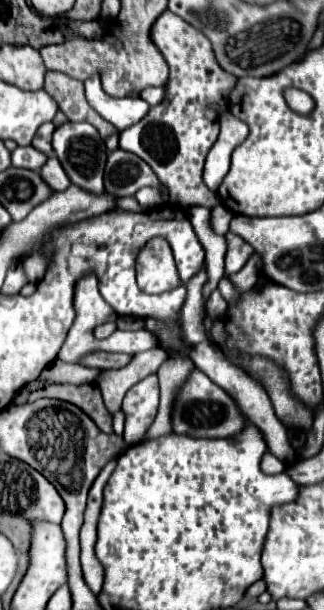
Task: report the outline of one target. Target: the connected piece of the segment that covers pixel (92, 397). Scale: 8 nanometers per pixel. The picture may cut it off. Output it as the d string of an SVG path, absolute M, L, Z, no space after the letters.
M54 384L38 392L32 392L28 396L28 402L34 402L36 398L58 398L58 400L72 402L78 408L82 408L104 434L112 434L112 416L106 410L102 402L102 392L98 390L96 384L80 384L80 386Z

